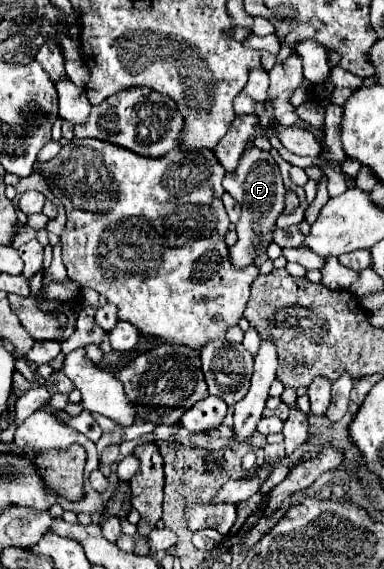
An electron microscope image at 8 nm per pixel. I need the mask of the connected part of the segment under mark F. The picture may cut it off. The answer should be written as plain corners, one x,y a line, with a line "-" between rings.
253,147
241,157
239,167
233,173
225,175
223,187
243,209
237,221
237,243
229,247
229,261
237,269
247,267
247,265
257,265
255,257
267,251
269,243
273,241
275,221
285,209
285,187
279,175
279,167
273,161
271,153
265,153

